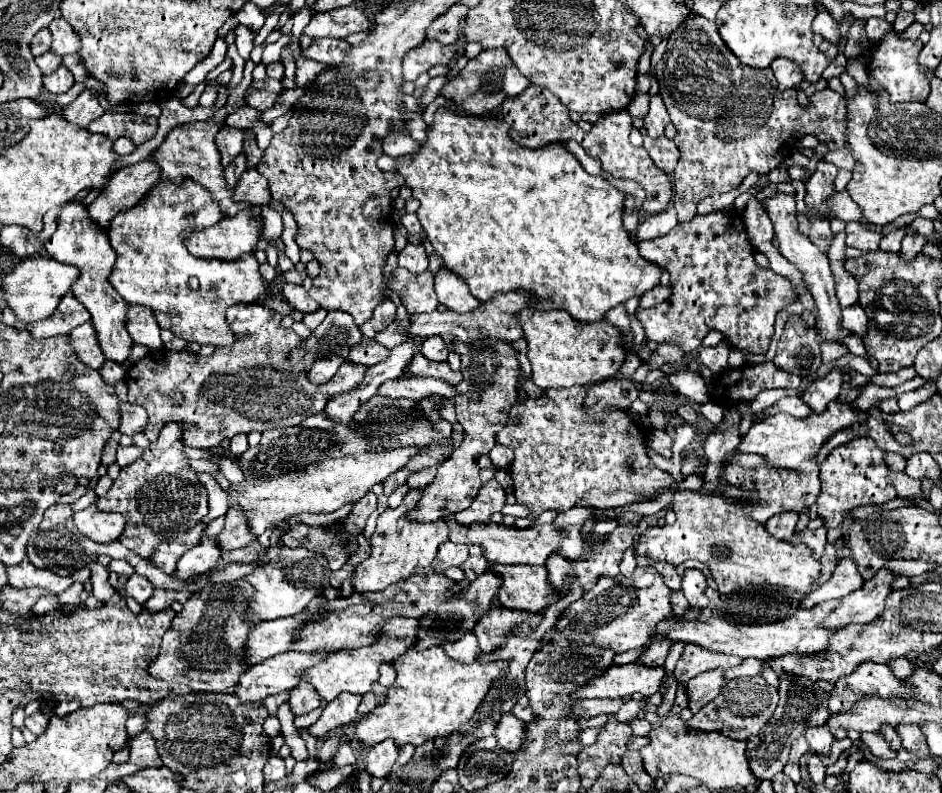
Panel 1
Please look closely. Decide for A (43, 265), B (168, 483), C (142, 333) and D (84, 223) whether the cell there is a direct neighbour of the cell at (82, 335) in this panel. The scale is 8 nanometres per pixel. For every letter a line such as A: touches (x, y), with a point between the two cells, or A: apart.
A: apart
B: apart
C: apart
D: touches (98, 340)

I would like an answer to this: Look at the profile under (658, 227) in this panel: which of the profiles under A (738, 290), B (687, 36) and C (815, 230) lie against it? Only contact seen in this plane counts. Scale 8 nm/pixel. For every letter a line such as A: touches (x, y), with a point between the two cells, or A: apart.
A: touches (659, 236)
B: touches (676, 213)
C: apart

